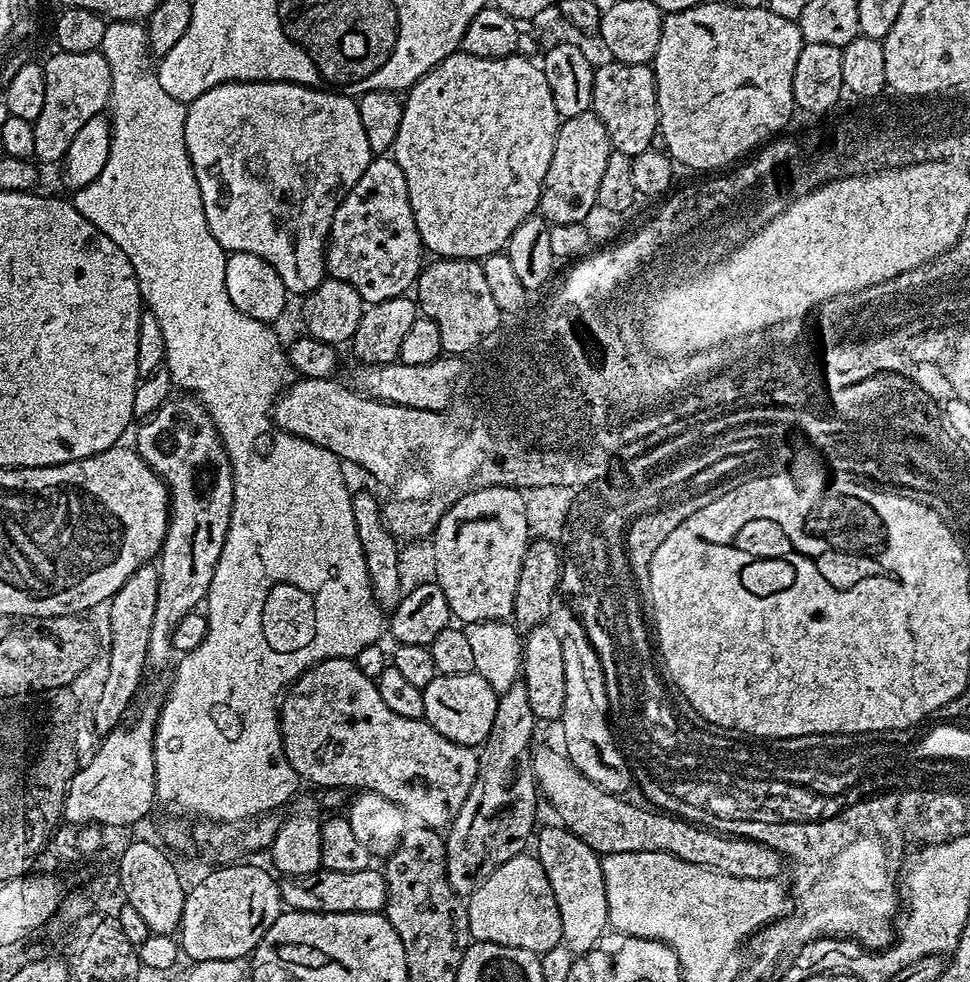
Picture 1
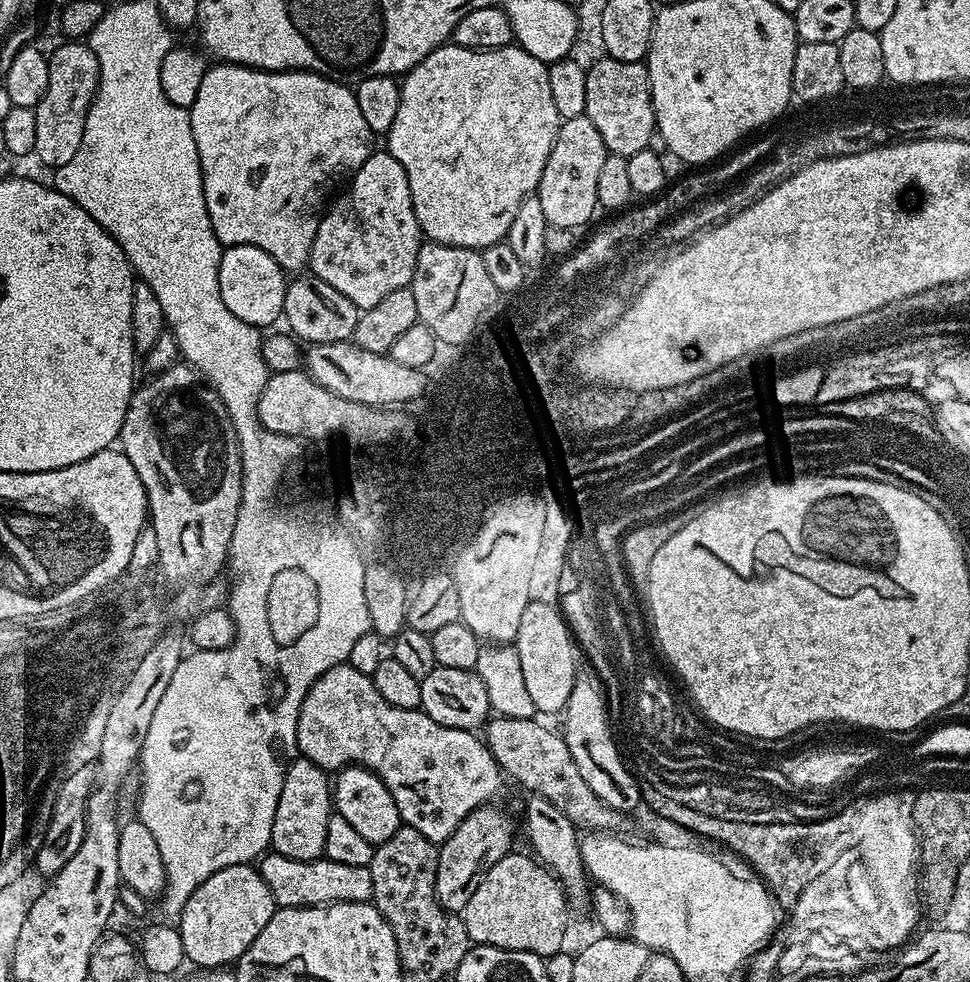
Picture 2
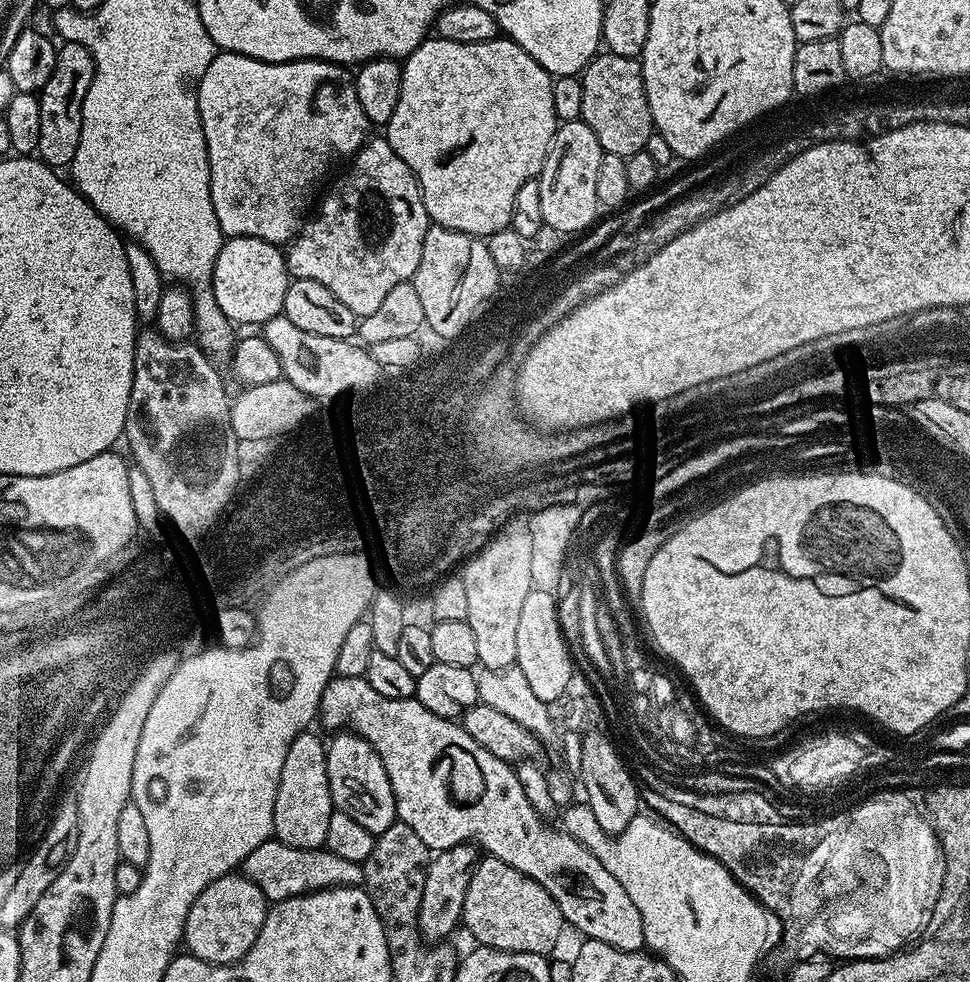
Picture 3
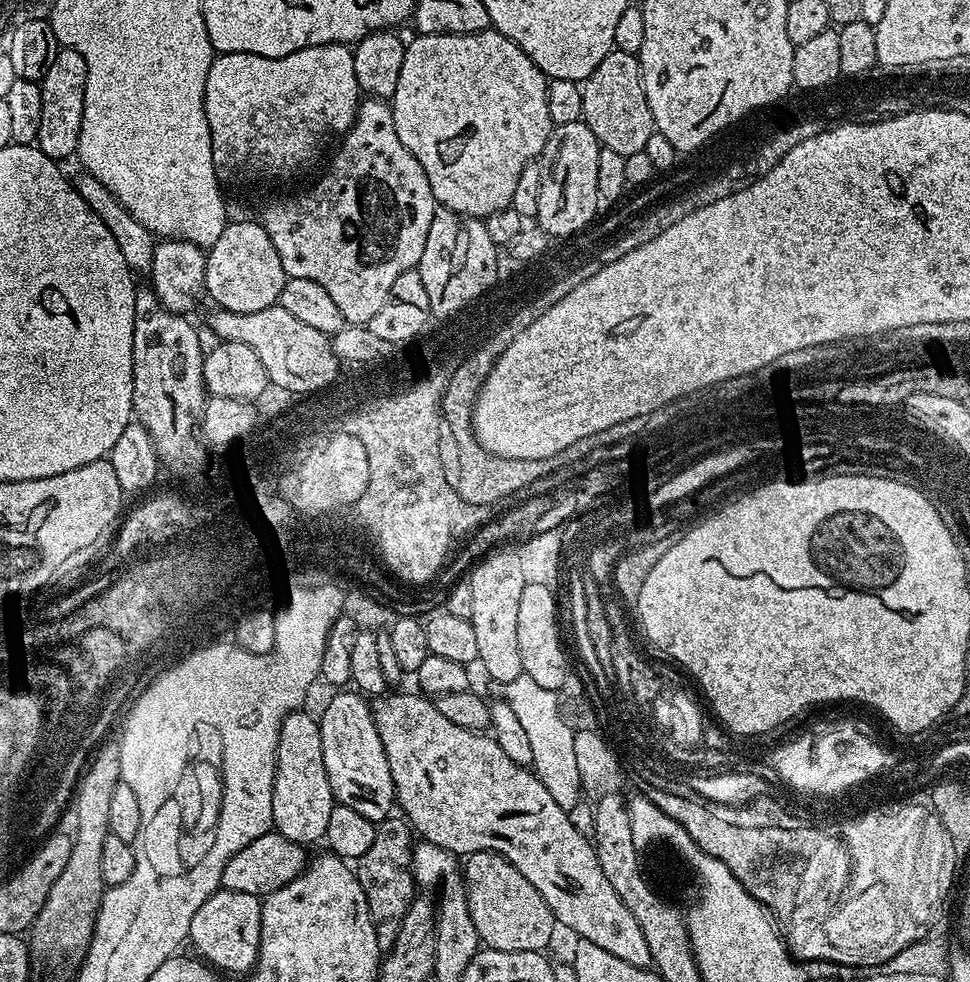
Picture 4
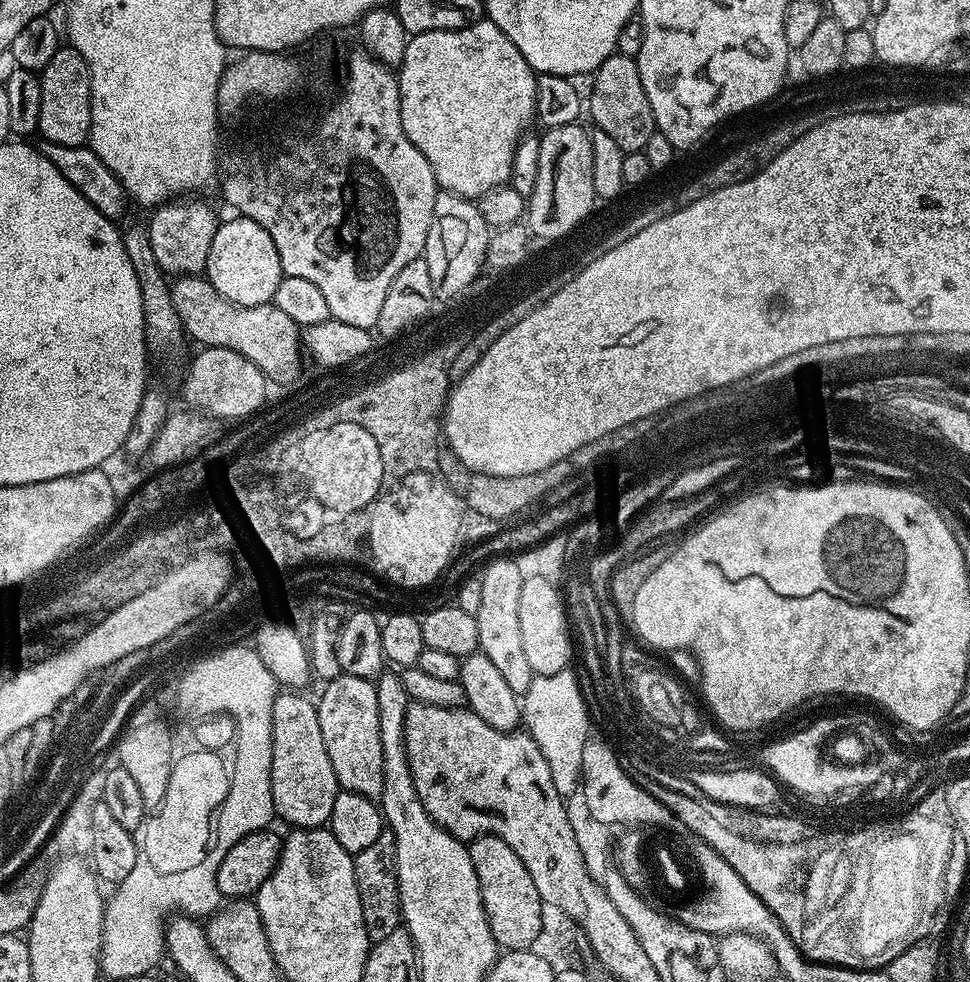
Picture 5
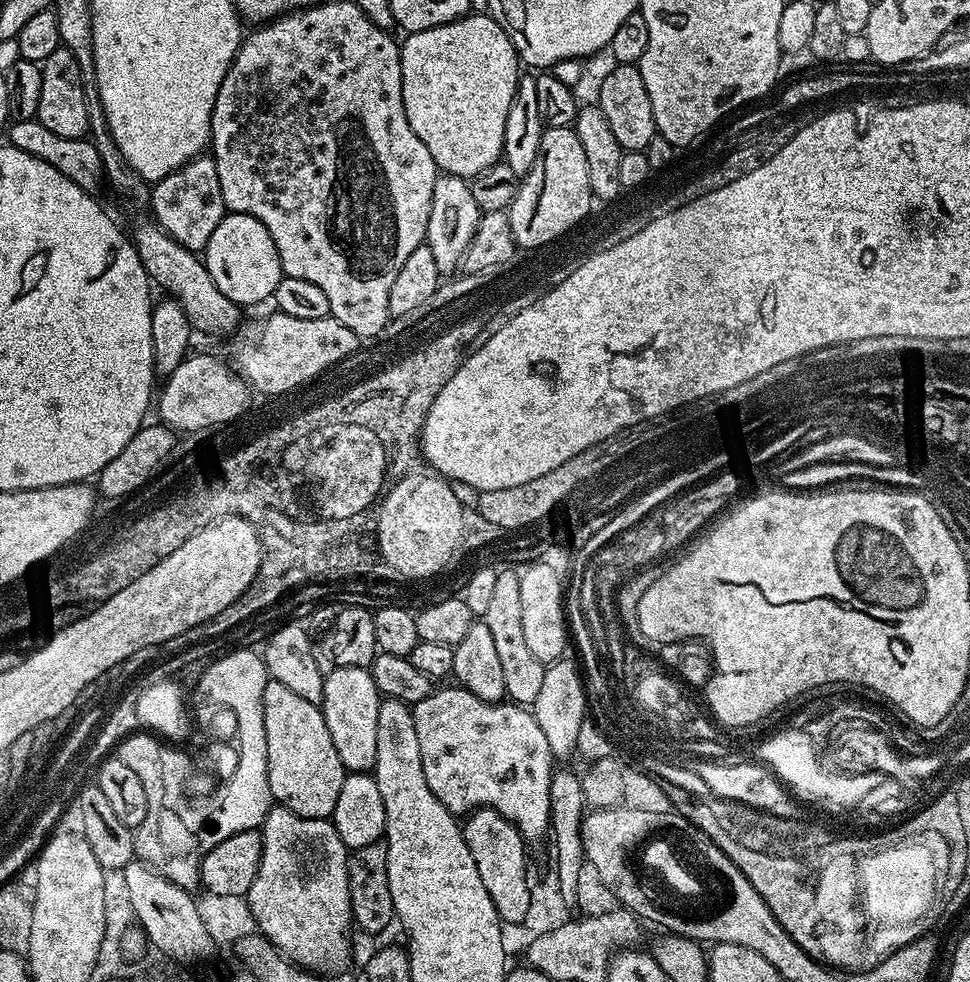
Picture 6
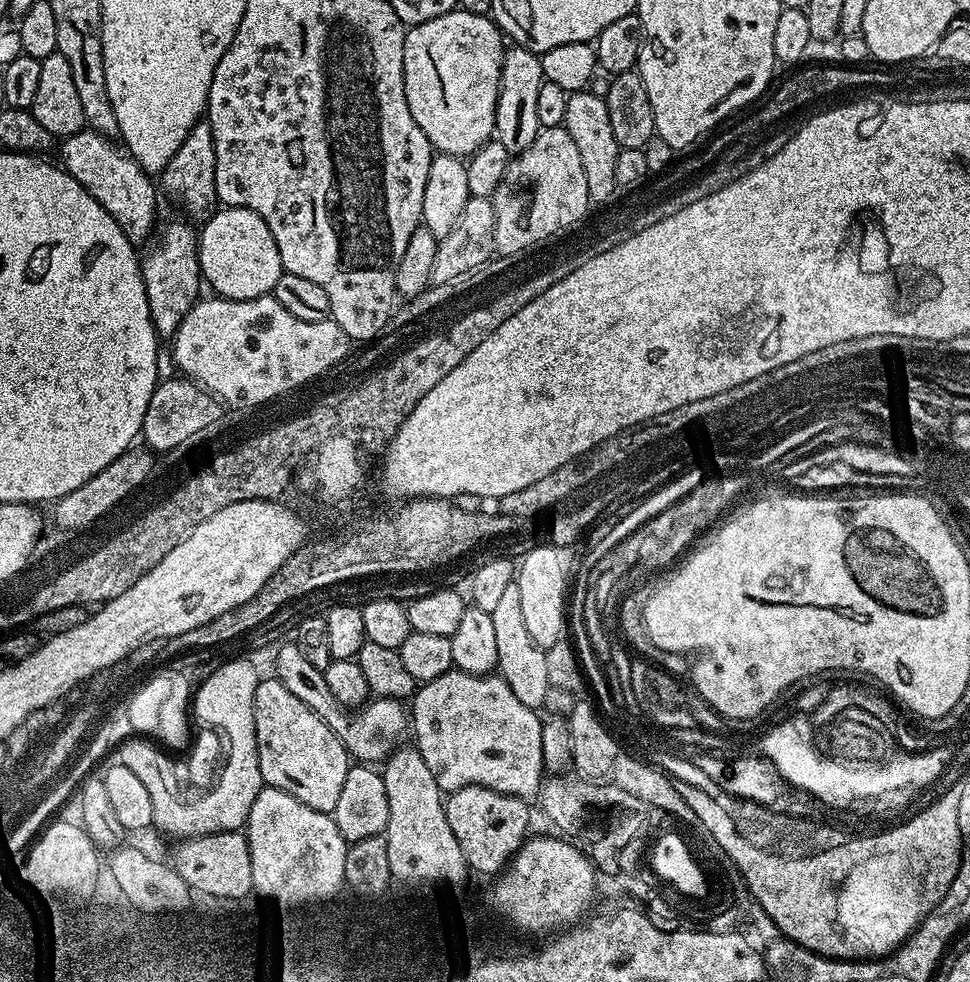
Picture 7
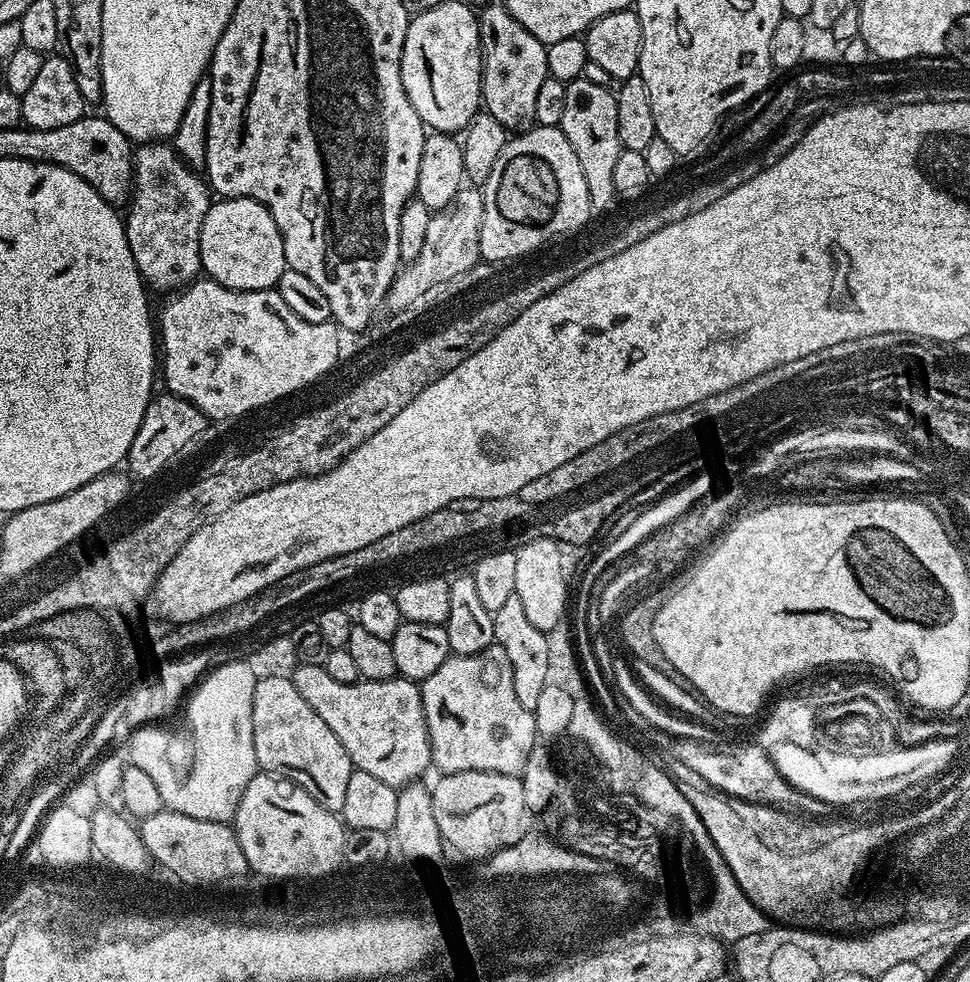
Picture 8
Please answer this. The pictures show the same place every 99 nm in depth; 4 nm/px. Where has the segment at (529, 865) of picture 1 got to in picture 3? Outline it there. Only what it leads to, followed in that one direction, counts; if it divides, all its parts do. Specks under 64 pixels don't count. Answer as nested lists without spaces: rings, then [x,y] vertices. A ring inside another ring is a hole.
[[[485,855],[472,869],[470,886],[466,886],[466,902],[464,903],[463,927],[468,927],[470,935],[476,939],[477,945],[485,948],[497,948],[503,952],[521,952],[522,954],[538,954],[547,957],[548,952],[556,948],[560,935],[566,931],[564,915],[558,910],[558,902],[550,898],[550,894],[534,878],[522,874],[522,870],[514,870],[514,866],[506,866],[498,858]]]

